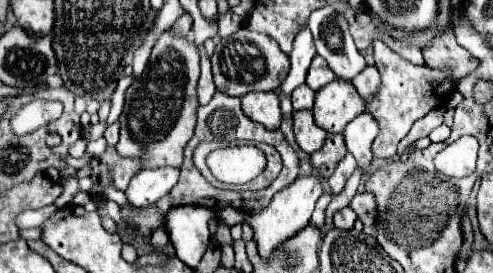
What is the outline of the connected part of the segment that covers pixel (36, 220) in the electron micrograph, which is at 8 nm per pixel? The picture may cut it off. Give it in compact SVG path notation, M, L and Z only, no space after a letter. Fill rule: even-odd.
M51 204L40 209L40 211L24 211L20 217L20 224L31 224L31 226L41 226L47 219L54 215L58 209Z

